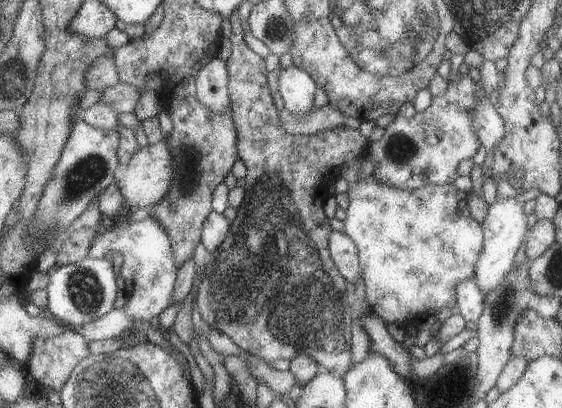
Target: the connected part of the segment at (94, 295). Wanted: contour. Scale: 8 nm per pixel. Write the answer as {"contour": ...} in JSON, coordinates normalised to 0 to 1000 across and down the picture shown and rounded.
{"contour":[[[153,627],[135,642],[109,645],[87,679],[82,706],[87,718],[84,755],[94,779],[121,794],[126,806],[158,799],[167,784],[176,784],[205,760],[203,745],[210,735],[206,681],[203,647],[189,632],[167,637]]]}

